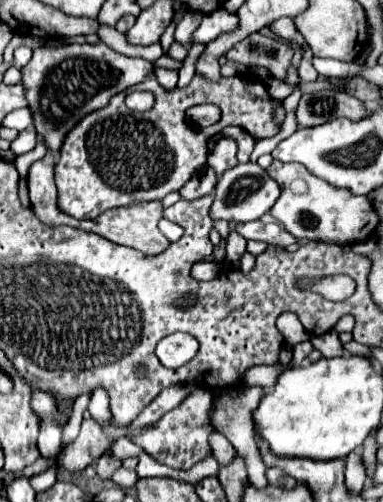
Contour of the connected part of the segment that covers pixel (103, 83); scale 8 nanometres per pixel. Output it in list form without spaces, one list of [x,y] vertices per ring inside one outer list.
[[[73,43],[53,49],[37,47],[33,49],[31,61],[23,67],[23,85],[29,99],[29,109],[33,111],[33,125],[37,133],[45,137],[45,145],[57,153],[63,143],[63,135],[83,115],[87,115],[87,111],[107,105],[113,95],[141,83],[147,73],[153,73],[151,62],[119,54],[105,47],[105,43]]]

